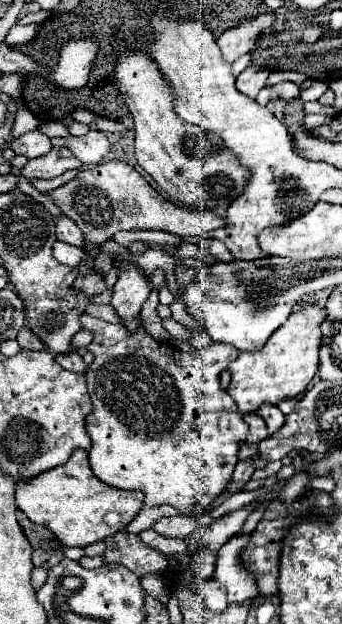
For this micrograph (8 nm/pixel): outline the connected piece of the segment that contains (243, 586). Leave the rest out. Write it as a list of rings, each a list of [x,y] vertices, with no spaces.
[[[248,537],[230,539],[216,555],[214,579],[224,585],[228,593],[228,603],[244,603],[258,595],[256,581],[250,573],[240,569],[240,551],[248,545]]]

